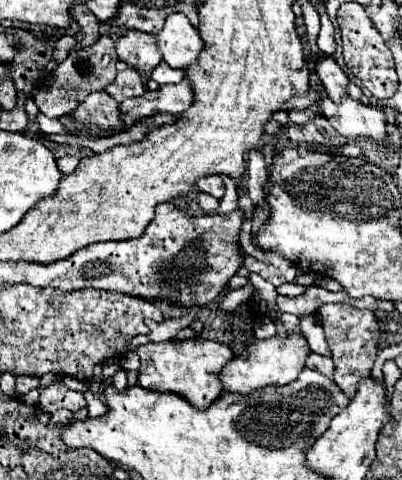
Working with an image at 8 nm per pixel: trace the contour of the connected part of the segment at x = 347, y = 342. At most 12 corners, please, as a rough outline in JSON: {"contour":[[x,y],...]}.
{"contour":[[323,304],[317,316],[345,396],[371,376],[381,342],[373,310]]}

